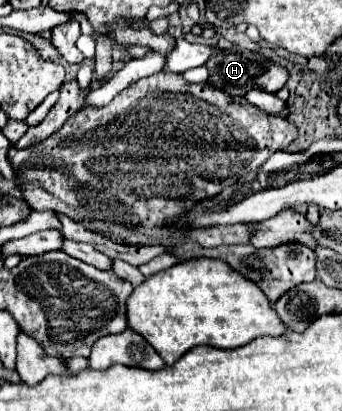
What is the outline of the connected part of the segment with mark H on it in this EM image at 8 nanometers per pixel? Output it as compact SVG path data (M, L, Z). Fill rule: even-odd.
M222 49L216 51L204 65L208 69L208 79L206 85L216 87L224 91L226 95L244 95L250 89L262 89L268 93L276 93L282 89L288 81L288 71L268 59L264 59L262 53L250 51L250 49Z

